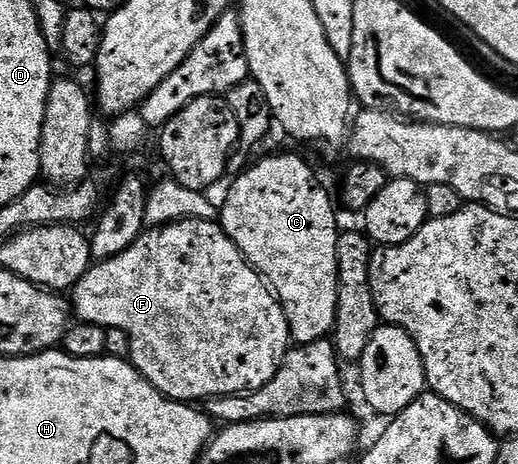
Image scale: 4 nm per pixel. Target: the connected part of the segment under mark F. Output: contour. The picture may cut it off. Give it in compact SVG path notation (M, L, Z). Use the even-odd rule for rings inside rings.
M190 217L178 221L170 221L159 226L161 229L145 228L140 237L126 251L114 255L105 261L96 261L83 275L82 279L70 290L70 309L76 313L85 325L100 325L104 329L126 331L130 338L130 363L137 369L159 393L171 397L174 401L185 403L204 403L214 397L228 397L232 393L255 393L278 371L284 362L284 356L290 348L288 320L284 309L276 299L276 294L266 284L263 277L249 265L248 260L240 254L240 249L224 234L224 229L212 219Z

